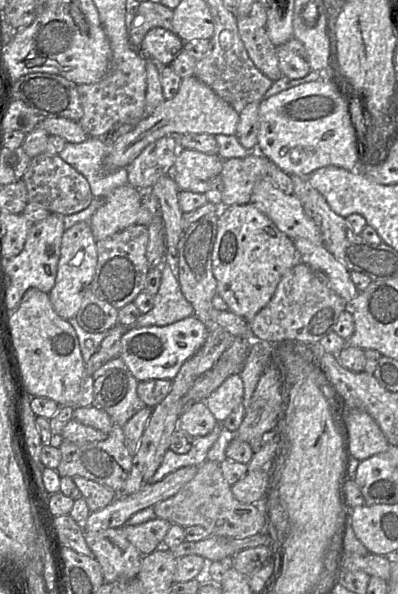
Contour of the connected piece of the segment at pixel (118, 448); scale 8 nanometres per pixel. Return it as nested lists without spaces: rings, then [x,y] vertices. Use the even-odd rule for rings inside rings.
[[[113,425],[108,437],[103,441],[88,443],[73,443],[61,440],[59,444],[61,461],[57,467],[60,477],[82,476],[121,493],[123,484],[131,470],[133,453],[125,443],[123,428]]]

